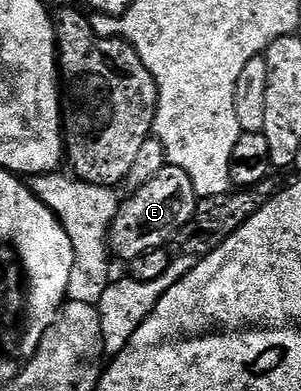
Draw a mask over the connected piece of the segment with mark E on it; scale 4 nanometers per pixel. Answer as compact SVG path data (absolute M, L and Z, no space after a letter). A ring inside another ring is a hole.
M171 164L164 166L152 181L146 182L129 197L120 202L108 239L112 254L127 263L155 248L168 246L174 240L176 232L192 219L199 200L193 189L193 181L186 171Z

